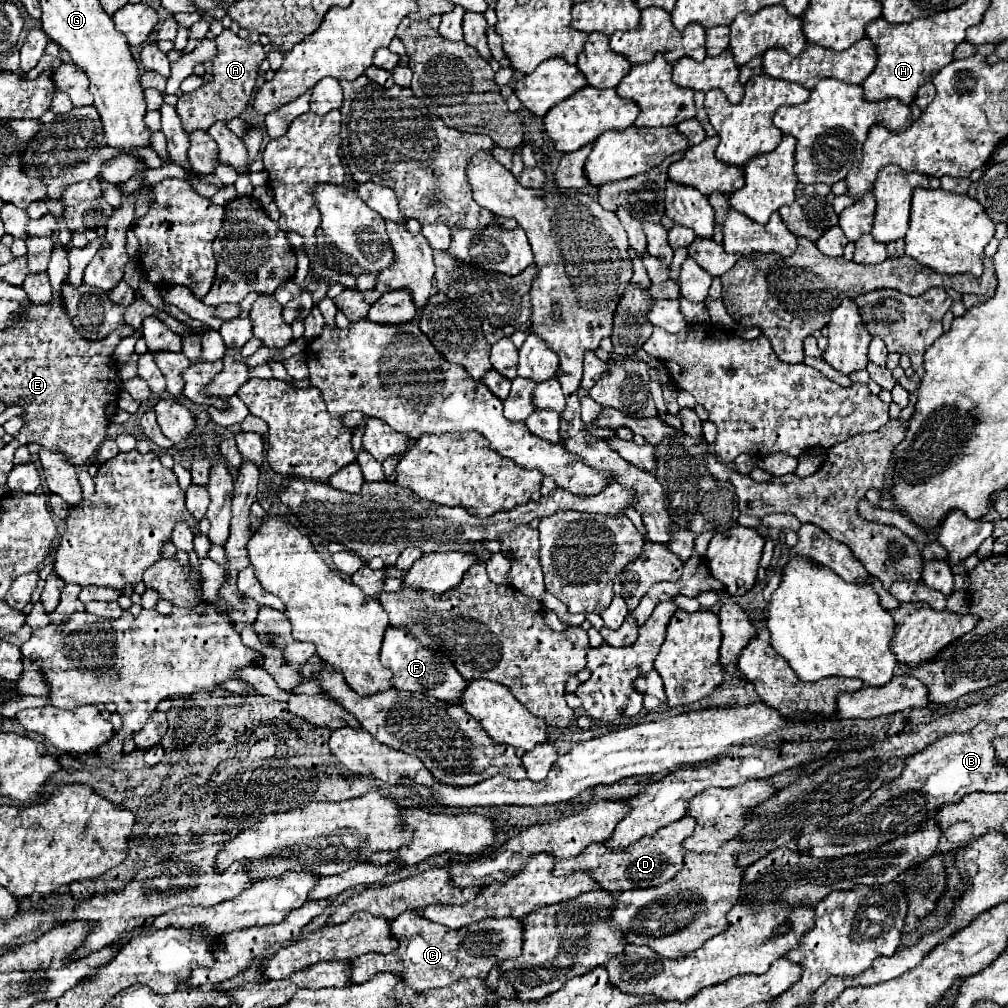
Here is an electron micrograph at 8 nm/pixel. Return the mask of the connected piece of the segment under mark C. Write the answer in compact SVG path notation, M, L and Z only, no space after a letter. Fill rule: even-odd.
M406 910L390 924L390 934L398 940L398 948L390 954L364 954L350 960L350 982L364 984L376 972L394 972L404 986L424 992L450 986L460 978L486 978L498 960L514 958L522 950L522 922L516 918L486 918L468 928L450 930Z

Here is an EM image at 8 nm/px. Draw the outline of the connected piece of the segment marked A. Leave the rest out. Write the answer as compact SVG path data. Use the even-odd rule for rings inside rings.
M228 28L220 36L216 36L216 44L218 44L218 54L212 62L214 80L204 84L202 88L190 92L190 94L184 94L176 104L176 112L178 112L178 118L180 118L186 134L190 134L194 130L206 132L216 122L226 122L230 118L240 116L246 110L250 96L254 92L260 62L266 58L264 48L260 44L252 44L250 40L242 40Z

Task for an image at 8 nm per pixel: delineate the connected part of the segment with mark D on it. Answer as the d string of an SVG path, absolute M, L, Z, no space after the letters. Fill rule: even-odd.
M686 816L682 820L676 820L674 824L658 828L658 832L654 832L652 836L640 838L638 842L634 842L622 850L610 850L602 842L594 842L576 858L558 860L554 864L554 876L566 876L572 872L588 872L588 874L592 874L592 878L598 882L598 886L602 890L612 892L612 894L632 890L632 888L660 886L660 884L672 880L680 872L682 856L684 856L682 842L692 834L694 824L696 824L694 818Z

